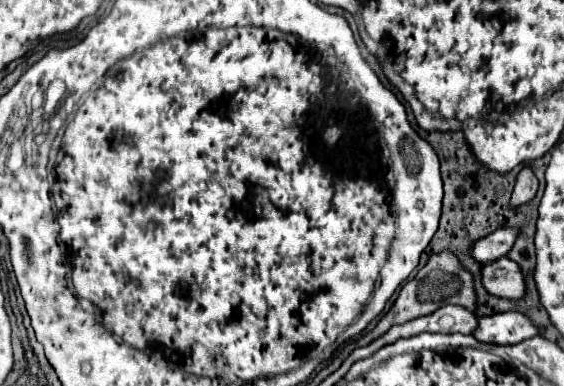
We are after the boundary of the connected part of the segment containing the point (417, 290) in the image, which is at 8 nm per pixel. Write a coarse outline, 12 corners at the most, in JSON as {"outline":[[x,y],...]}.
{"outline":[[439,253],[407,281],[389,313],[357,341],[443,305],[475,309],[473,277]]}

